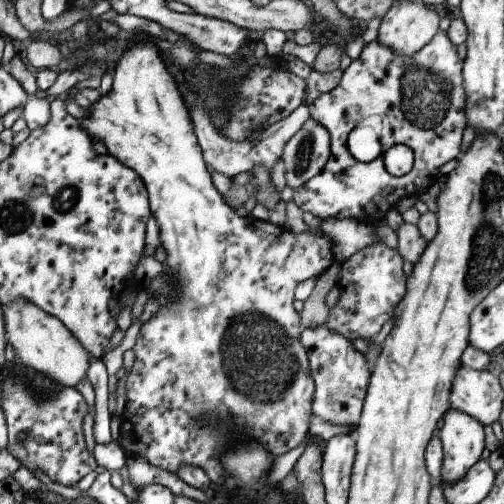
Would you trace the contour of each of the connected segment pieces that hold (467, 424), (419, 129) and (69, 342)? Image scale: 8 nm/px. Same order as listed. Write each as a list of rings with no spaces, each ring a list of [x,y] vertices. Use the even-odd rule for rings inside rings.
[[[448,408],[439,420],[438,439],[442,448],[440,482],[455,483],[475,464],[483,452],[483,426],[464,412]]]
[[[438,30],[431,40],[422,46],[417,52],[414,52],[414,55],[410,57],[404,57],[400,54],[395,54],[388,46],[381,44],[377,39],[370,41],[363,45],[361,52],[357,58],[354,58],[347,68],[344,69],[341,75],[339,84],[328,93],[323,93],[318,98],[314,99],[310,105],[308,105],[309,116],[316,122],[319,123],[323,128],[327,129],[329,140],[330,140],[330,155],[329,160],[325,163],[325,166],[321,169],[319,174],[312,176],[307,182],[298,186],[293,190],[292,201],[302,210],[310,212],[316,219],[353,219],[357,222],[366,222],[373,220],[376,216],[382,216],[387,213],[388,210],[393,208],[397,201],[404,196],[417,195],[424,188],[427,188],[430,184],[437,179],[437,168],[442,164],[445,164],[448,160],[457,158],[459,154],[459,146],[461,146],[461,136],[463,136],[463,128],[466,125],[466,116],[464,115],[464,104],[466,96],[464,95],[464,86],[462,79],[462,60],[457,56],[457,47],[448,39],[446,31]],[[377,114],[379,120],[381,120],[381,134],[379,136],[379,142],[381,147],[381,156],[393,145],[405,145],[409,150],[412,150],[412,167],[409,172],[402,174],[401,176],[393,176],[391,173],[386,171],[384,167],[384,162],[381,156],[375,157],[375,160],[372,160],[368,163],[362,163],[358,160],[355,160],[355,157],[351,156],[351,153],[348,151],[346,145],[346,138],[348,137],[348,132],[351,132],[351,129],[355,127],[360,119],[360,117]]]
[[[23,298],[13,299],[2,306],[6,342],[9,343],[21,363],[51,378],[59,388],[74,387],[85,378],[89,354],[79,341],[61,324],[59,319],[48,315],[32,302]]]

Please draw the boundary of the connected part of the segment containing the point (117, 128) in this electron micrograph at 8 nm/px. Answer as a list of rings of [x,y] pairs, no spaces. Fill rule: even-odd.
[[[135,31],[130,33],[129,36],[131,44],[129,47],[125,47],[127,50],[121,54],[119,62],[115,66],[113,88],[109,90],[109,94],[101,96],[93,106],[89,105],[89,108],[86,108],[86,115],[79,120],[79,124],[90,136],[91,140],[95,140],[95,142],[99,140],[105,146],[107,155],[115,156],[115,160],[119,160],[121,164],[131,168],[143,180],[143,184],[145,184],[145,188],[149,192],[147,196],[149,196],[148,207],[150,208],[150,214],[155,217],[158,224],[159,244],[163,244],[162,247],[167,252],[167,260],[163,262],[163,268],[167,266],[169,274],[173,274],[175,280],[177,280],[177,288],[181,286],[181,290],[179,290],[179,296],[171,296],[163,308],[161,308],[163,303],[160,303],[159,309],[148,321],[141,324],[139,333],[136,335],[136,341],[132,347],[135,356],[134,363],[129,374],[125,376],[126,400],[124,410],[119,417],[120,433],[117,443],[126,457],[143,457],[149,464],[172,473],[176,471],[179,465],[191,464],[199,466],[210,482],[223,484],[225,474],[223,474],[223,468],[221,468],[217,456],[231,442],[235,442],[239,436],[253,438],[255,434],[259,434],[257,442],[267,452],[271,452],[273,456],[285,454],[287,450],[291,450],[309,436],[307,430],[309,428],[309,417],[312,418],[310,408],[314,384],[309,374],[306,350],[298,339],[303,328],[300,326],[299,315],[293,309],[291,302],[294,300],[294,288],[297,284],[307,278],[316,279],[324,270],[327,270],[329,265],[335,262],[333,243],[327,235],[319,231],[294,233],[283,226],[274,225],[261,219],[254,219],[250,215],[245,217],[238,216],[233,209],[225,204],[222,196],[212,185],[210,172],[202,159],[202,152],[192,129],[190,116],[187,116],[187,110],[185,110],[185,106],[181,102],[181,96],[179,96],[179,92],[177,92],[175,84],[173,84],[174,77],[169,76],[171,72],[165,63],[164,53],[151,41],[151,36],[145,32]],[[195,418],[203,418],[203,428]]]

